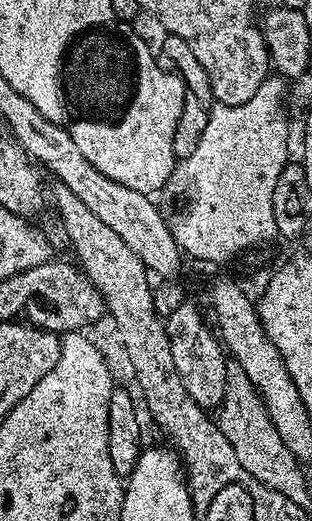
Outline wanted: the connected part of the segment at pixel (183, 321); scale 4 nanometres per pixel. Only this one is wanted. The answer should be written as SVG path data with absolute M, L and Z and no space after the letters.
M184 303L172 310L165 321L165 329L170 337L171 357L175 359L175 371L179 371L179 379L183 379L183 387L187 387L187 395L191 395L191 399L195 399L195 403L199 403L201 409L217 411L224 401L227 374L227 367L225 367L227 357L223 352L222 342L215 336L212 328L209 330L205 326L204 319L191 303Z

